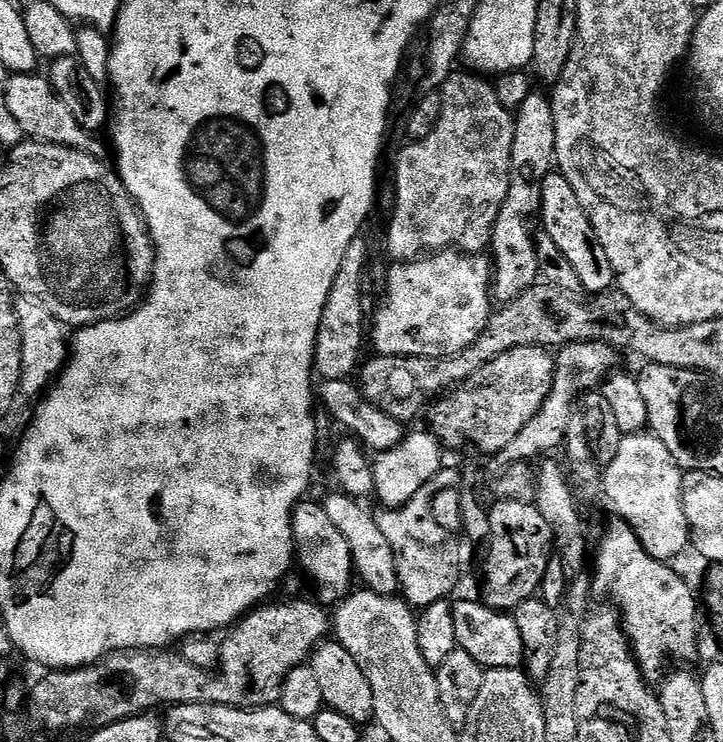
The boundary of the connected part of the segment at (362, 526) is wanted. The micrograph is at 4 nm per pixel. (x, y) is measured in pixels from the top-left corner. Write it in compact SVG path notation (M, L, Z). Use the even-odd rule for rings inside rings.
M336 490L333 496L328 496L324 500L324 512L328 515L325 516L327 523L333 524L348 544L352 555L352 567L355 575L359 579L360 576L364 579L363 587L380 592L384 596L391 596L400 586L394 566L394 550L390 550L390 542L386 542L386 534L382 534L376 516L368 513L360 504L363 503L357 497Z

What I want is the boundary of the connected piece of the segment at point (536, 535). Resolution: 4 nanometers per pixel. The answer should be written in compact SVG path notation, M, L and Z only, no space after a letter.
M505 500L498 506L489 515L488 585L483 599L490 608L515 610L523 600L531 600L539 593L536 591L548 572L548 555L550 558L554 552L553 534L535 503Z

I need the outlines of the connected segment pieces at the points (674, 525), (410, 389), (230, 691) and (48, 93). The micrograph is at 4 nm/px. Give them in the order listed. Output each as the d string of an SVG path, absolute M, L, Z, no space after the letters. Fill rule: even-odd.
M655 434L625 435L612 458L616 461L616 472L612 472L608 484L612 484L612 492L616 492L616 504L628 504L628 508L624 508L624 512L628 512L625 521L632 520L629 526L636 524L635 528L640 528L636 536L644 536L640 544L652 548L655 560L672 562L690 544L690 529L684 513L685 477L680 465ZM632 504L644 504L648 512L644 512L644 508L632 508ZM652 508L660 508L660 512L652 512Z
M475 340L475 342L473 342L466 350L462 350L458 354L454 354L447 358L433 358L430 356L373 355L373 360L366 361L364 369L361 367L358 372L358 377L360 376L360 380L358 379L360 394L364 399L369 400L369 402L371 402L378 410L390 414L390 418L394 418L401 422L409 422L408 420L414 419L415 416L419 414L420 407L422 407L422 412L425 405L435 401L445 390L451 390L473 379L473 377L477 375L478 370L475 368L466 370L464 366L466 366L466 362L468 362L466 358L478 358L478 354L480 354L480 344Z
M306 600L272 603L258 606L241 617L219 641L219 672L224 676L224 684L216 684L216 692L212 692L212 696L216 696L214 705L232 700L232 696L240 696L240 700L244 700L244 708L273 705L285 677L293 668L303 665L313 648L325 639L324 634L329 633L330 618L319 603ZM248 660L252 660L252 664L248 664ZM248 668L252 668L252 672L248 672Z
M13 73L8 79L10 80L6 84L6 93L3 93L2 98L7 102L7 109L18 122L25 137L37 143L76 148L91 156L100 156L103 153L101 144L91 136L91 133L85 131L69 108L58 98L47 77L37 73Z

